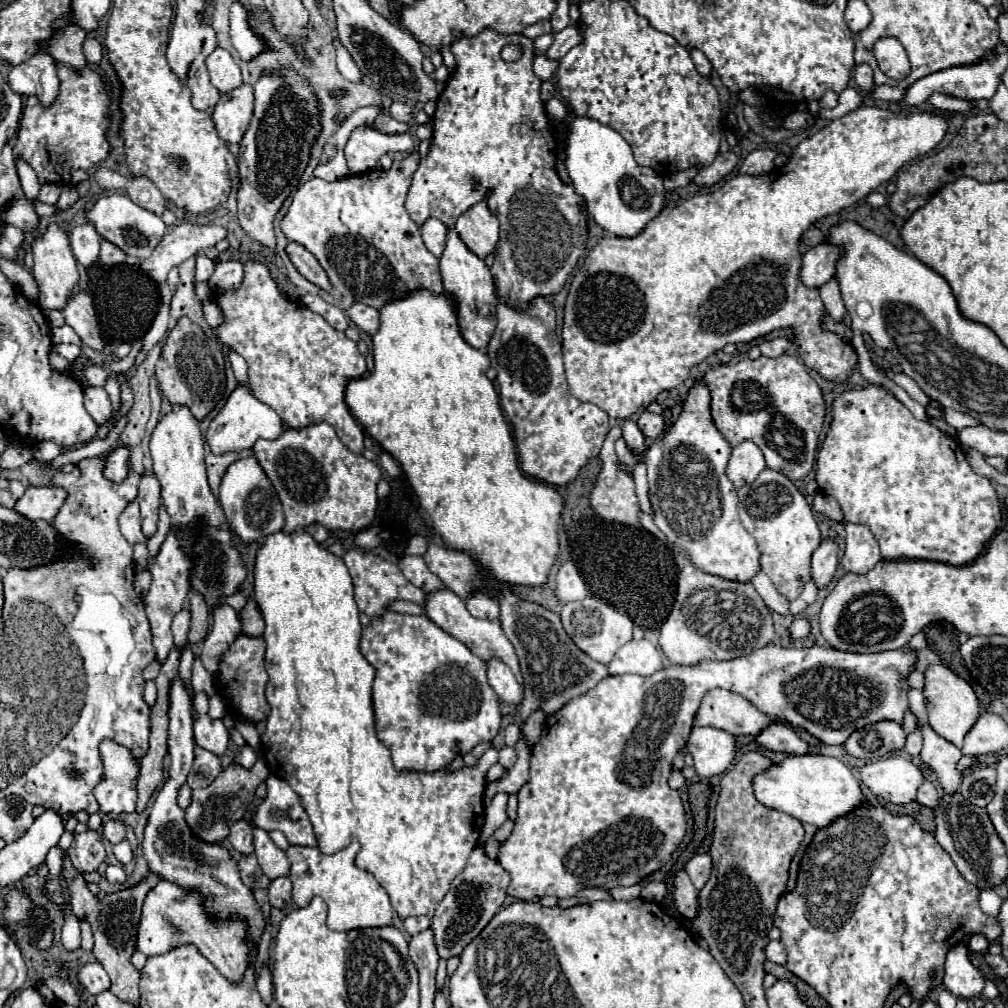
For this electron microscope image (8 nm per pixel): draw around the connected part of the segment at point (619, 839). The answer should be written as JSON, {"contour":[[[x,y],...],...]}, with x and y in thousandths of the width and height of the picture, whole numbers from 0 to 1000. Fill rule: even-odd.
{"contour":[[[760,639],[758,643],[746,645],[744,649],[732,651],[728,655],[696,655],[688,661],[661,661],[659,665],[647,669],[647,671],[631,671],[631,669],[617,669],[617,671],[603,671],[597,677],[593,677],[589,683],[585,683],[583,687],[567,692],[560,702],[556,702],[552,708],[542,712],[542,718],[538,722],[538,730],[534,734],[534,738],[530,738],[528,742],[528,754],[526,754],[526,774],[516,782],[514,786],[514,812],[510,815],[510,823],[508,827],[498,835],[496,843],[494,843],[494,855],[496,859],[506,867],[506,879],[504,879],[504,887],[514,891],[514,893],[530,893],[538,891],[538,889],[552,889],[552,891],[565,891],[571,885],[579,883],[579,881],[611,881],[611,879],[629,879],[633,875],[637,875],[643,867],[651,865],[655,859],[659,859],[667,845],[673,841],[673,837],[677,835],[679,827],[681,827],[681,812],[679,812],[679,802],[675,796],[675,788],[671,784],[667,784],[661,774],[665,770],[667,764],[667,752],[673,748],[675,742],[679,742],[687,718],[688,718],[688,710],[694,702],[696,692],[700,690],[700,687],[708,685],[708,683],[718,683],[724,685],[728,688],[738,690],[742,696],[746,696],[746,700],[750,704],[754,704],[756,708],[770,712],[770,714],[778,714],[790,722],[800,724],[804,730],[808,730],[810,734],[817,736],[817,738],[837,738],[841,734],[841,730],[861,718],[873,716],[873,714],[887,714],[887,716],[895,716],[897,706],[901,702],[901,694],[895,692],[895,679],[901,671],[901,667],[905,665],[909,657],[909,649],[907,647],[895,647],[895,645],[883,645],[883,647],[871,647],[871,649],[847,649],[847,647],[835,647],[835,645],[827,645],[827,643],[815,643],[815,641],[806,641],[806,643],[788,643],[788,641],[768,641],[768,639]]]}

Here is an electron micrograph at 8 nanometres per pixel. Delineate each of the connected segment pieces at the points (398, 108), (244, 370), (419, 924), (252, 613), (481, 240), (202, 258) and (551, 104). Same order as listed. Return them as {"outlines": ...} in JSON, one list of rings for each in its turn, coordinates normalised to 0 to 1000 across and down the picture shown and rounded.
{"outlines":[[[[391,99],[385,107],[385,113],[397,121],[409,121],[411,119],[411,113],[409,113],[409,107],[403,103],[403,101],[397,101],[397,99]]],[[[228,347],[226,357],[228,357],[228,361],[230,361],[230,369],[232,369],[236,381],[238,381],[238,383],[246,383],[248,379],[246,379],[246,363],[244,363],[244,357],[242,357],[240,353],[236,353],[234,349],[230,349],[230,347]]],[[[403,911],[401,913],[401,921],[403,921],[403,925],[407,927],[407,929],[411,929],[413,925],[419,925],[419,923],[423,923],[425,919],[427,919],[427,911]]],[[[246,595],[244,603],[240,605],[240,627],[248,633],[258,633],[262,627],[262,615],[260,609],[254,603],[254,597]]],[[[474,200],[466,208],[454,214],[450,228],[458,236],[458,240],[474,254],[482,256],[488,252],[490,244],[494,242],[494,230],[496,222],[494,216],[484,208],[482,200]]],[[[198,250],[194,254],[194,280],[206,280],[206,276],[212,270],[212,264],[214,262],[202,250]]],[[[550,95],[550,97],[546,97],[546,99],[542,101],[542,111],[544,111],[546,115],[558,119],[558,117],[562,115],[562,105],[560,105],[558,99],[554,99],[554,97]]]]}

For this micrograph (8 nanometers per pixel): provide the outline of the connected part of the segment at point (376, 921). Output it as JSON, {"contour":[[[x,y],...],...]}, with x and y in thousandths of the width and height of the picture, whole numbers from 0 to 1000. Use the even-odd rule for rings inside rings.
{"contour":[[[355,835],[333,847],[319,847],[315,841],[288,839],[284,849],[288,853],[288,873],[292,877],[290,891],[294,899],[302,901],[312,889],[323,893],[329,905],[329,923],[351,923],[351,921],[373,921],[389,915],[389,899],[383,883],[373,875],[373,871],[351,859],[351,847],[355,845]]]}

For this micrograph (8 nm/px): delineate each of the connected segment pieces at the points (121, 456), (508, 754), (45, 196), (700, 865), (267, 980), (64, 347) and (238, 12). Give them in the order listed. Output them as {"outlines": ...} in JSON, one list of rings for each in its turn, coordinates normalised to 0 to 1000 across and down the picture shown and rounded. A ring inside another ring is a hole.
{"outlines":[[[[117,444],[111,450],[107,450],[103,472],[107,472],[113,478],[123,476],[127,470],[127,452],[129,452],[129,444]]],[[[500,740],[500,742],[496,744],[496,758],[498,758],[502,764],[506,764],[506,762],[512,758],[512,746],[510,746],[510,742]]],[[[46,181],[46,183],[42,183],[42,187],[40,187],[38,198],[44,200],[44,202],[56,202],[60,190],[62,190],[62,183],[60,183],[60,181]]],[[[690,847],[683,853],[681,857],[681,865],[688,877],[688,881],[694,885],[704,869],[704,861],[706,861],[706,853],[702,847]]],[[[260,962],[258,970],[256,970],[256,984],[264,996],[270,994],[270,970],[268,970],[266,962]]],[[[54,341],[54,343],[52,343],[52,349],[58,349],[58,351],[62,351],[65,357],[73,359],[73,357],[77,355],[77,351],[79,351],[79,343],[75,343],[75,341]]],[[[236,2],[228,8],[228,38],[240,60],[248,60],[262,50],[260,38],[246,28],[244,10]]]]}

